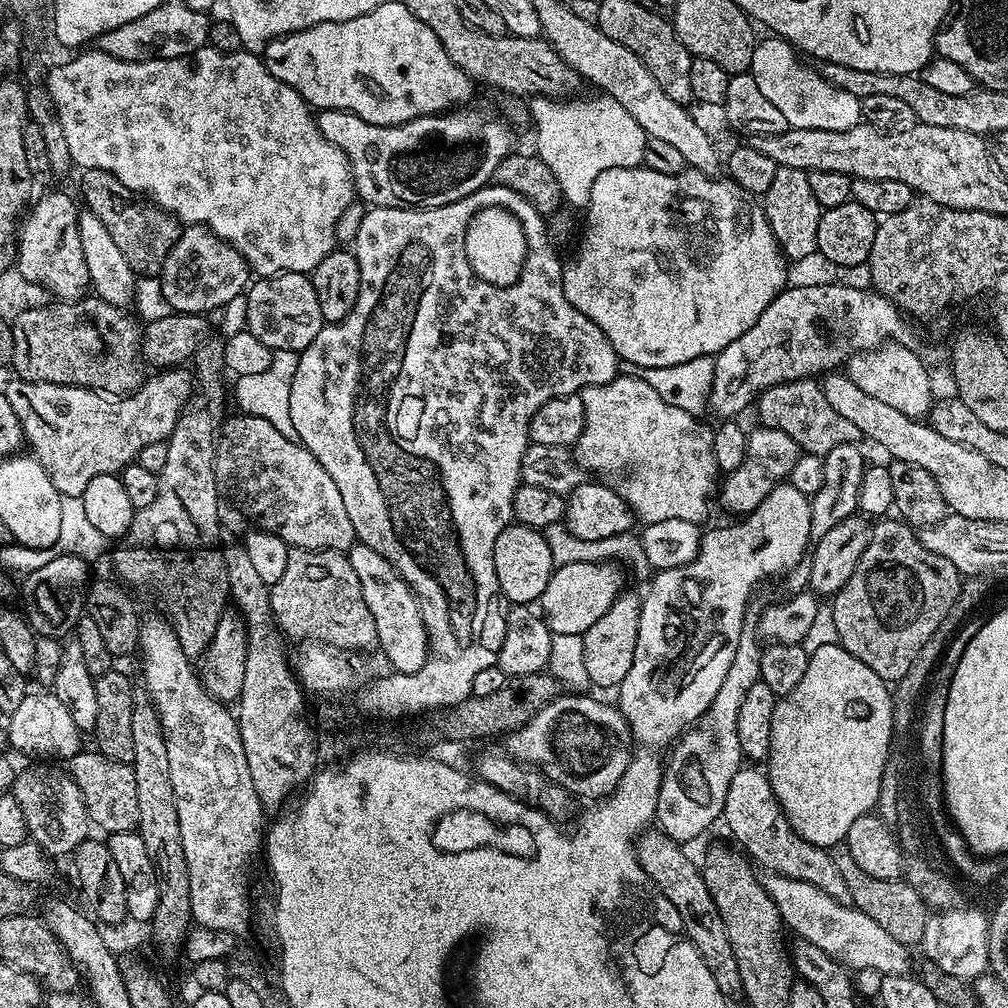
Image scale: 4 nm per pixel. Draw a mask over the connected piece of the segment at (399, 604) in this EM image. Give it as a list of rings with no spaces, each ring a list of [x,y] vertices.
[[[357,542],[348,549],[346,555],[350,566],[354,566],[354,574],[358,574],[362,598],[366,598],[370,614],[374,614],[376,644],[392,663],[391,671],[400,676],[409,676],[422,670],[422,666],[428,661],[428,635],[420,613],[420,601],[412,588],[401,578],[398,570],[394,570],[392,563],[382,554],[370,550],[370,546]]]

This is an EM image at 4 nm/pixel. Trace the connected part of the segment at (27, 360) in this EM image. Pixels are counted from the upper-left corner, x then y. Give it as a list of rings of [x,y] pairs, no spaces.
[[[95,294],[71,302],[52,302],[47,307],[26,309],[11,323],[14,334],[11,371],[16,371],[13,373],[21,380],[91,388],[93,392],[107,394],[112,398],[123,398],[137,392],[146,379],[145,373],[140,373],[142,328],[136,325],[134,317],[126,313],[123,307],[102,301]]]

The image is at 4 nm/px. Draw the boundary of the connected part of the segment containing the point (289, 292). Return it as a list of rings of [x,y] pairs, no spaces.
[[[282,272],[278,276],[257,279],[247,289],[243,304],[244,320],[248,323],[245,324],[246,330],[254,334],[258,342],[273,350],[290,350],[297,354],[303,352],[310,342],[314,342],[314,338],[318,338],[326,323],[322,318],[322,309],[318,306],[318,294],[314,294],[311,275],[303,272]]]

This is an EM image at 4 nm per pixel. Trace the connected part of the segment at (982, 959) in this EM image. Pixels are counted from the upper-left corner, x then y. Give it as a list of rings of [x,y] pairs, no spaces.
[[[953,906],[948,911],[937,911],[935,914],[929,915],[928,921],[926,922],[926,934],[920,939],[918,945],[919,951],[924,951],[922,954],[924,960],[934,962],[934,966],[938,966],[938,970],[946,970],[946,974],[954,974],[954,978],[962,978],[969,982],[973,982],[978,977],[989,971],[988,966],[988,921],[990,919],[987,911],[983,912],[980,908],[960,908],[961,906]]]

